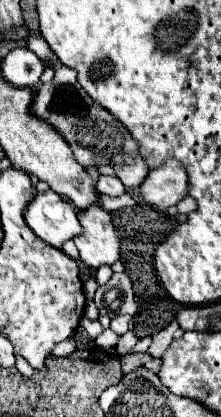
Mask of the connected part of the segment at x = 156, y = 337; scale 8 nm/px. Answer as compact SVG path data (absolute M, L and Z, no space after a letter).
M171 322L167 328L163 328L161 332L153 334L151 336L151 346L149 346L147 354L153 356L153 358L159 358L169 348L169 344L173 342L173 332L175 330L179 330L179 326L177 326L177 322Z

